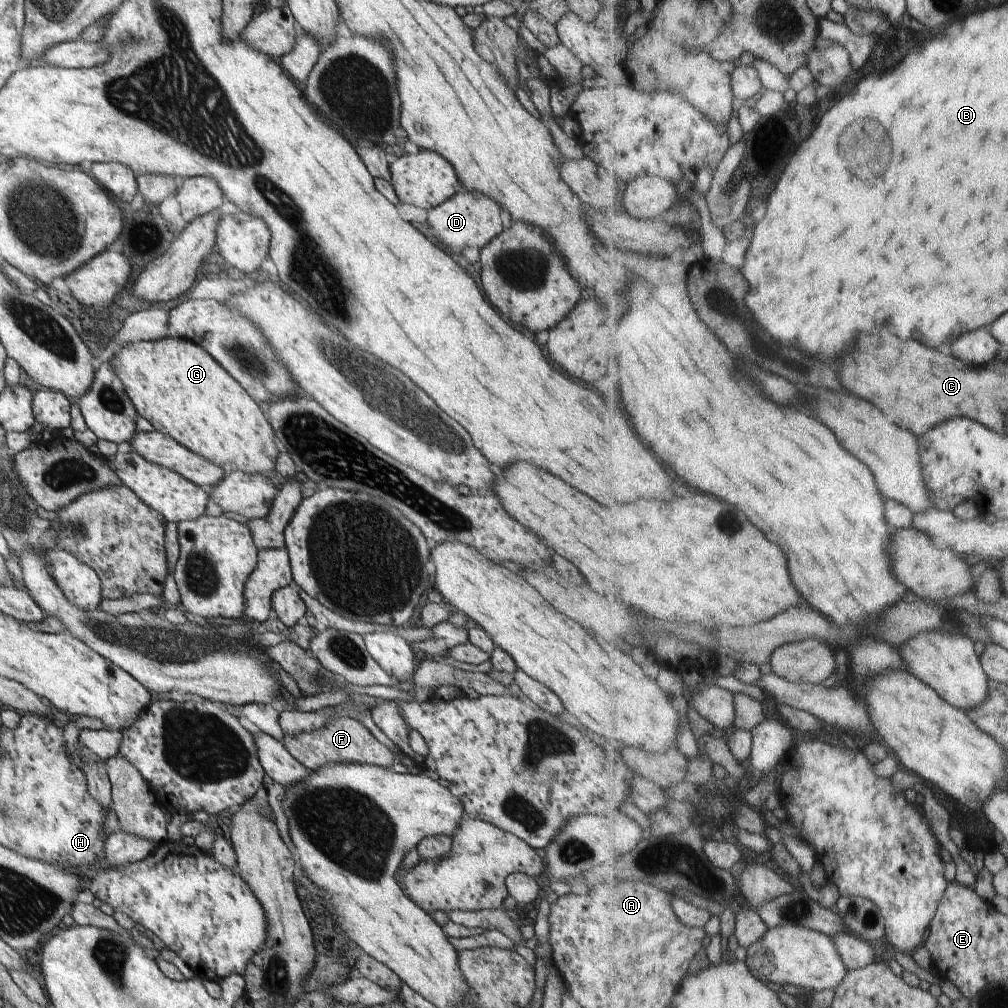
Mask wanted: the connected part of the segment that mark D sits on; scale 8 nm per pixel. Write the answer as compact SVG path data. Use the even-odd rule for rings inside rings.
M466 190L451 196L444 204L427 210L427 222L436 233L436 238L454 254L462 252L467 246L480 250L502 232L500 208L486 195Z

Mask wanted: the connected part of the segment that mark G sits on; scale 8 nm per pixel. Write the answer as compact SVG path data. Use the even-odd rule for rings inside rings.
M162 338L128 343L116 349L110 362L132 399L137 414L145 418L154 430L171 436L194 454L213 462L226 475L232 471L242 471L268 478L274 476L277 458L281 454L274 441L276 430L272 428L260 404L203 348L186 339Z

